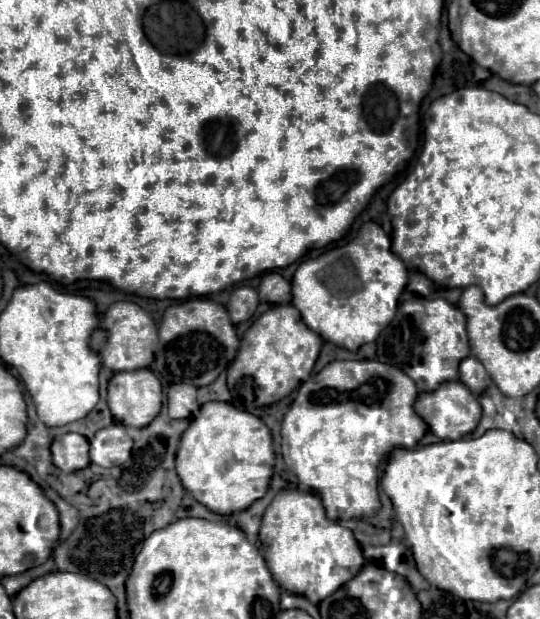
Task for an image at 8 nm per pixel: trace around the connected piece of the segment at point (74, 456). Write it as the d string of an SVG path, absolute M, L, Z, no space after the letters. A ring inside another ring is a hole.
M66 433L56 437L52 443L52 461L64 473L88 467L88 439L80 433Z

